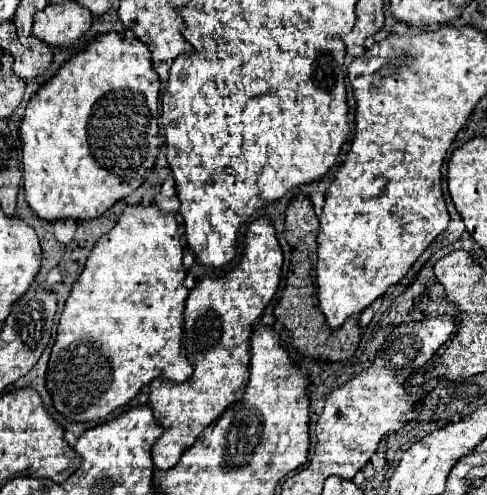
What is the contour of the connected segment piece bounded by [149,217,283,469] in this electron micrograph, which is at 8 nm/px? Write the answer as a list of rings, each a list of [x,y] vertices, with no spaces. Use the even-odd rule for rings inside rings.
[[[257,219],[249,225],[247,237],[245,237],[245,247],[243,247],[243,257],[239,265],[227,273],[221,275],[207,275],[203,277],[189,293],[187,303],[185,303],[185,331],[183,331],[183,341],[187,349],[187,359],[193,365],[193,375],[179,385],[159,381],[155,379],[151,383],[151,393],[149,393],[149,405],[153,409],[153,415],[157,423],[163,427],[163,435],[155,441],[151,449],[153,465],[155,469],[169,469],[173,467],[179,457],[183,455],[185,449],[189,449],[199,433],[211,425],[215,419],[223,415],[223,411],[231,405],[237,403],[243,397],[245,383],[249,379],[249,339],[253,333],[255,321],[263,315],[265,307],[273,299],[279,281],[281,281],[281,267],[283,267],[283,253],[275,237],[275,229],[269,223],[269,219]]]

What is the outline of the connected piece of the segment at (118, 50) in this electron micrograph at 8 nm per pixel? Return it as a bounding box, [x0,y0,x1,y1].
[21,33,161,223]

